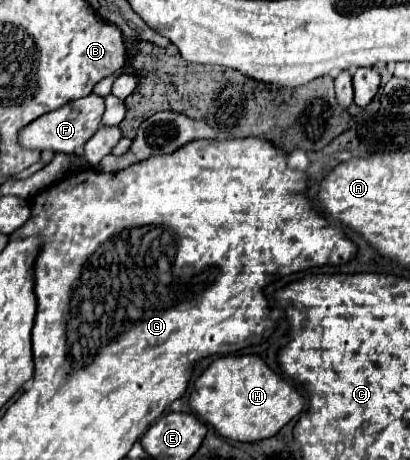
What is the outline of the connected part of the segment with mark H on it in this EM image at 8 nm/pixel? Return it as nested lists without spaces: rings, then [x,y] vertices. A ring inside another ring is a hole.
[[[230,354],[212,360],[212,364],[194,380],[188,402],[202,422],[212,424],[222,438],[236,442],[270,438],[304,408],[304,398],[296,386],[270,370],[256,354]]]

